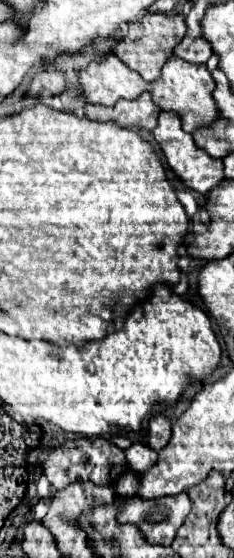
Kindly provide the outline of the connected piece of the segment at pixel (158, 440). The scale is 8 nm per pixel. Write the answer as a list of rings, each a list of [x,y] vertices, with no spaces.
[[[158,414],[158,418],[152,418],[148,424],[146,444],[154,450],[160,450],[162,446],[166,446],[168,440],[170,440],[170,422],[162,414]]]

